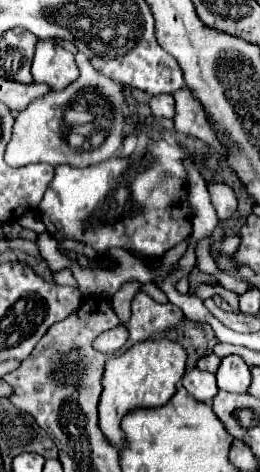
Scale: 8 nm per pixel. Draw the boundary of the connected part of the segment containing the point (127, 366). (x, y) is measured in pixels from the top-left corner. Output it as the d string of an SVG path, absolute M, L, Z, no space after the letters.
M146 340L134 344L120 356L114 356L106 362L102 378L102 396L100 396L100 430L106 440L116 446L120 452L126 448L126 436L120 428L122 418L136 408L160 408L176 392L176 382L182 378L186 366L186 350L170 340Z

